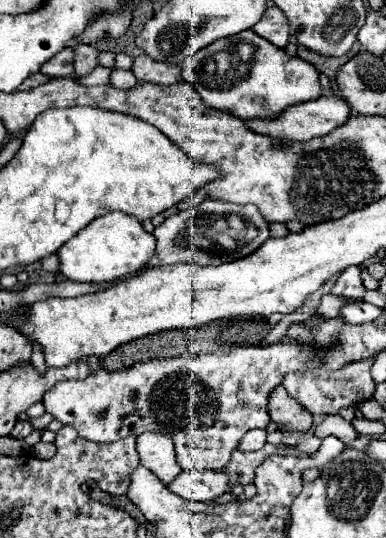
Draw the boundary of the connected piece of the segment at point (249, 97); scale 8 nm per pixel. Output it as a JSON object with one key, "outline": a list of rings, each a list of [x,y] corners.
{"outline":[[[252,30],[242,32],[240,40],[256,46],[256,52],[254,52],[250,74],[244,80],[240,80],[236,86],[232,84],[232,88],[230,88],[230,84],[228,84],[228,88],[208,88],[208,84],[204,84],[202,76],[206,72],[202,72],[202,62],[200,62],[202,52],[182,64],[182,80],[190,82],[196,88],[196,92],[200,92],[200,98],[204,100],[204,104],[208,104],[210,108],[228,112],[228,114],[232,114],[240,120],[274,118],[286,106],[316,100],[322,94],[322,88],[320,88],[320,82],[318,82],[318,70],[312,64],[304,62],[298,56],[288,56],[282,48],[276,48],[274,44],[260,38]]]}

